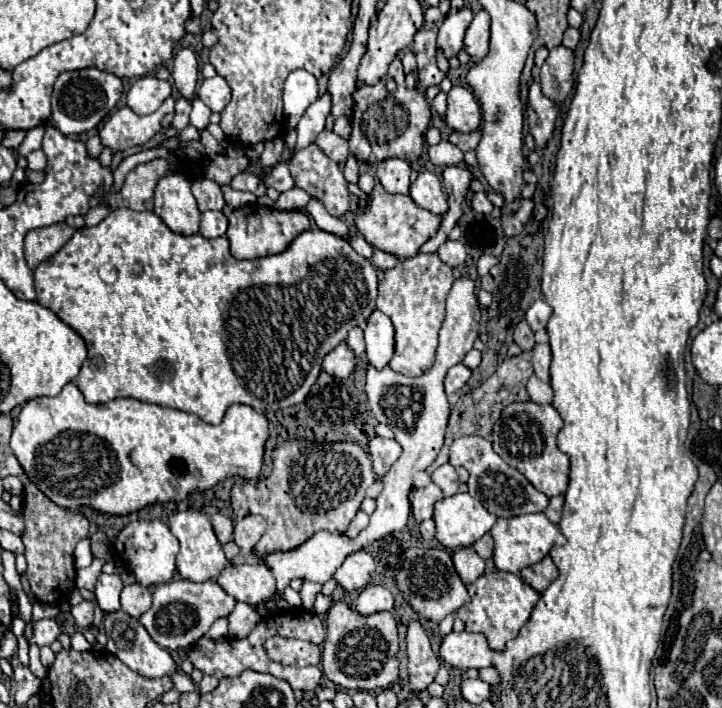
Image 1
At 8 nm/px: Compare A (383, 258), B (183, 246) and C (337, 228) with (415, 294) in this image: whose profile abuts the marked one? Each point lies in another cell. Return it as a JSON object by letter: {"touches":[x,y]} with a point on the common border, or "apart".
{"A":{"touches":[392,267]},"B":{"touches":[377,295]},"C":"apart"}

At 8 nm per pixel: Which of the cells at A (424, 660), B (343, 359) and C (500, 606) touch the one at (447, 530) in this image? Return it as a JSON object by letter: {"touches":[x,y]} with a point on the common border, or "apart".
{"A":"apart","B":"apart","C":"apart"}

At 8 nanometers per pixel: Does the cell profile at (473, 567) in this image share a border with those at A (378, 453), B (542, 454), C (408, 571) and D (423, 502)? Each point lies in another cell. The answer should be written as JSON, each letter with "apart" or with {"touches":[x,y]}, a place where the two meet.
{"A":"apart","B":"apart","C":{"touches":[456,571]},"D":"apart"}

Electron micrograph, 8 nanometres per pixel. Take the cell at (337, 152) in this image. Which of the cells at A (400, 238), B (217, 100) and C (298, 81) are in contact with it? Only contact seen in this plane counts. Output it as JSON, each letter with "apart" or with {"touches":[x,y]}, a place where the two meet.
{"A":"apart","B":"apart","C":"apart"}

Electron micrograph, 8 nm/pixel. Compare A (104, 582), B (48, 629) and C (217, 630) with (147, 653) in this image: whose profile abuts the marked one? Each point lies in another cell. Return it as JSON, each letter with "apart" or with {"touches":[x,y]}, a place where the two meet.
{"A":{"touches":[112,611]},"B":"apart","C":"apart"}

